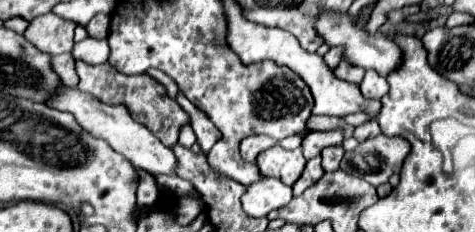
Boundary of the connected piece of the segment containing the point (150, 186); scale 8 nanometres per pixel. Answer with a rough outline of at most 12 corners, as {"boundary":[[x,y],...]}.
{"boundary":[[137,169],[139,208],[159,200],[159,188],[153,175]]}

